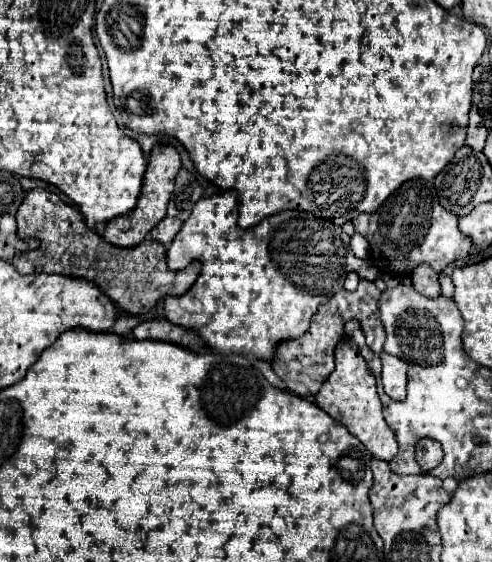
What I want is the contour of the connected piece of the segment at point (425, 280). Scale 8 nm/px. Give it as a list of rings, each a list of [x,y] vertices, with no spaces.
[[[419,264],[413,272],[411,272],[411,282],[415,286],[415,290],[423,296],[439,296],[439,282],[437,282],[437,272],[433,272],[433,268],[429,268],[429,264]]]

